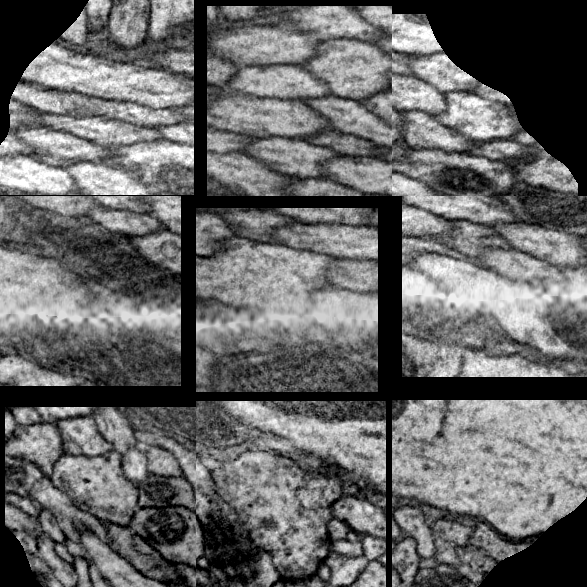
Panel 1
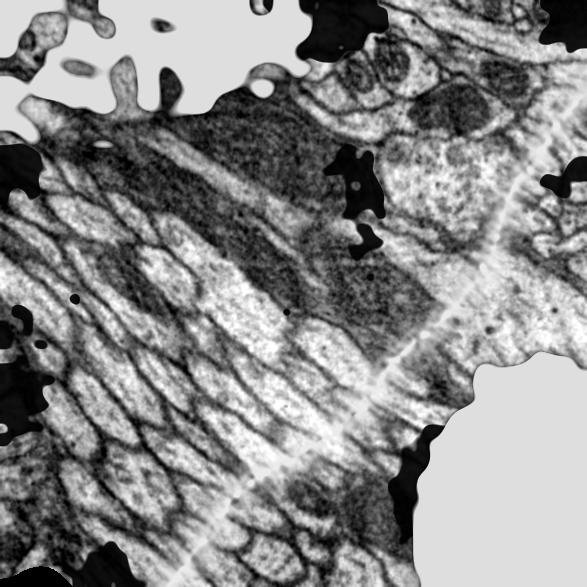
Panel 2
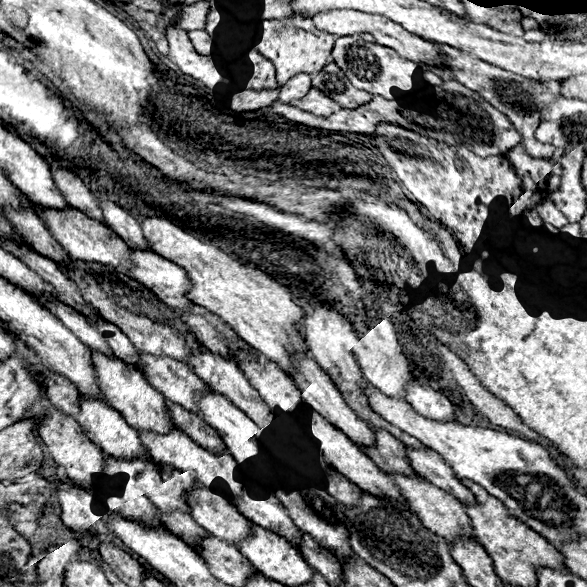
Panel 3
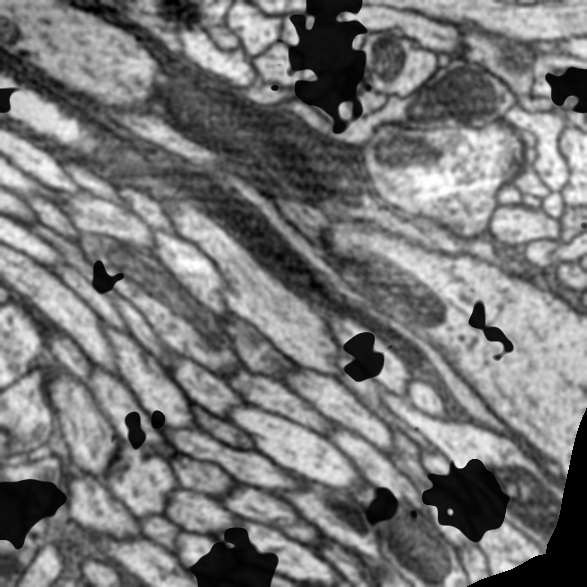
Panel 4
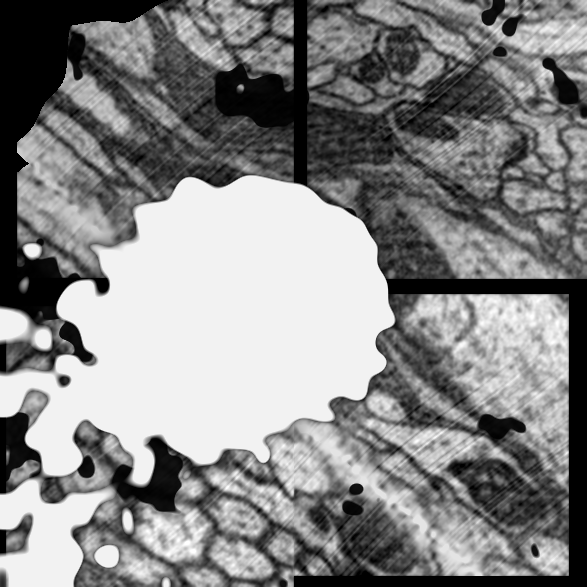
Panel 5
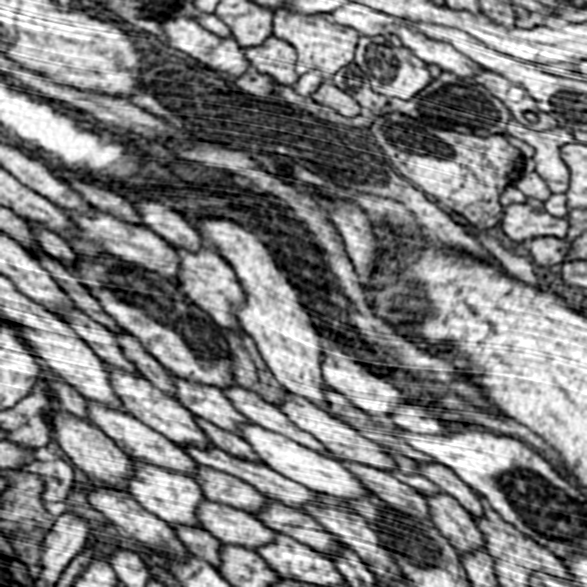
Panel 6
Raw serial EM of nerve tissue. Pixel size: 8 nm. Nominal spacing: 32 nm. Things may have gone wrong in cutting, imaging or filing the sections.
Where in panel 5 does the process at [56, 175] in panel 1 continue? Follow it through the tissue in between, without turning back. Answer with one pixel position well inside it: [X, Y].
[86, 144]

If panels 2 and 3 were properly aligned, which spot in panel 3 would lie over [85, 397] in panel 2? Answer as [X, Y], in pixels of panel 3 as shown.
[89, 420]

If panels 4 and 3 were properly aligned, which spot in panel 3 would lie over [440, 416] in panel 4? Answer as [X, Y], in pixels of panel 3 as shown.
[449, 424]

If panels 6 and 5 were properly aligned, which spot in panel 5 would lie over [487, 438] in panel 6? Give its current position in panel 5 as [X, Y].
[461, 434]

